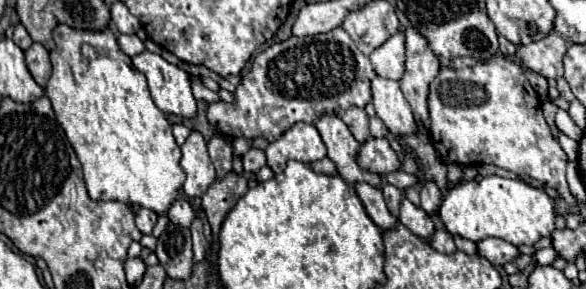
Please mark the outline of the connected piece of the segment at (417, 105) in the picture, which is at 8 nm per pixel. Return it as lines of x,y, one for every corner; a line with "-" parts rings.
406,28
406,74
400,80
402,94
412,106
420,130
428,128
428,84
436,78
440,70
438,56
432,52
426,38
414,28

